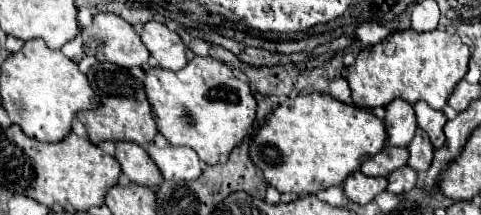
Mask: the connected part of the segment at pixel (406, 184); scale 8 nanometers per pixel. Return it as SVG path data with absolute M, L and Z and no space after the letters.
M405 167L405 169L397 169L393 173L389 173L387 177L387 191L395 193L395 195L405 195L415 187L417 181L417 171Z

